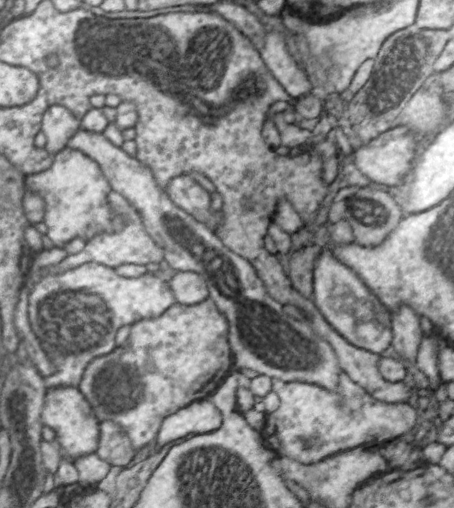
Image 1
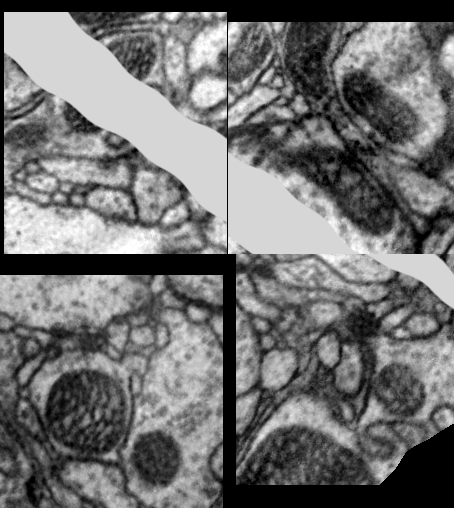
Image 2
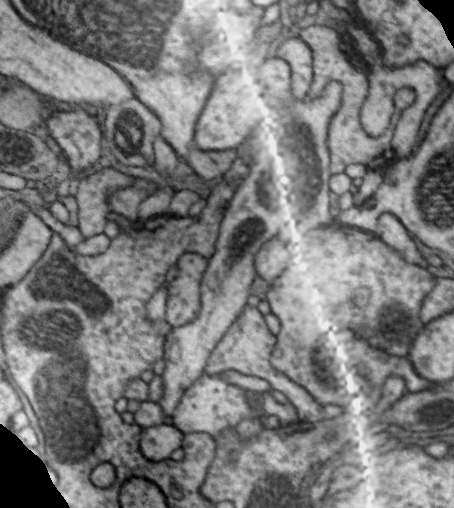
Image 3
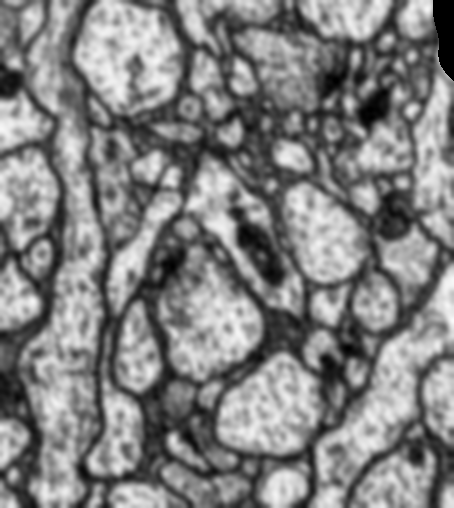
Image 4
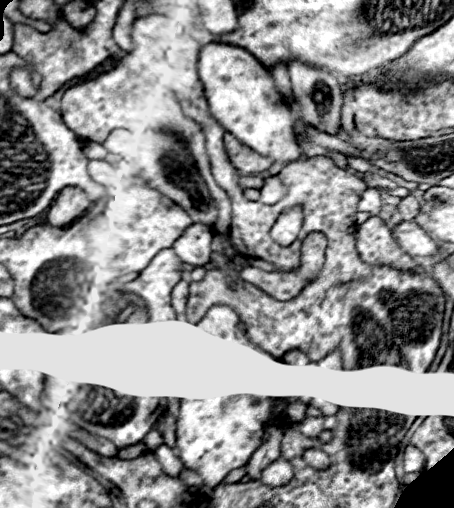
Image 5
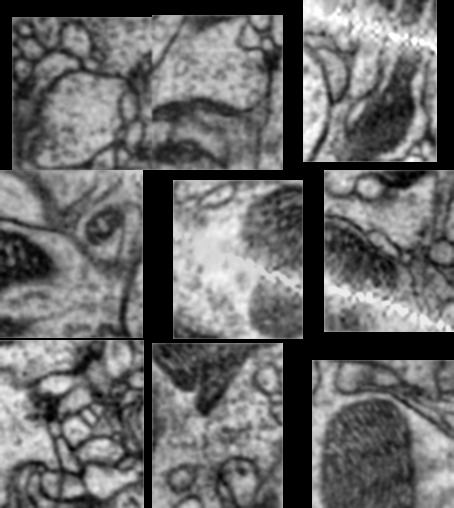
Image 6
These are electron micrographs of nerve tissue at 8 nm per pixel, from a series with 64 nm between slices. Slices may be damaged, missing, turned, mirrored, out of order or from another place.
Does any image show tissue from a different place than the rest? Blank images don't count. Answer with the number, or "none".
4

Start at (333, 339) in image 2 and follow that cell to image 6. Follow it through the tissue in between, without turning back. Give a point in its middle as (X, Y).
(250, 37)

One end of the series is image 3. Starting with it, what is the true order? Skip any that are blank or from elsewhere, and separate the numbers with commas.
3, 1, 6, 5, 2

